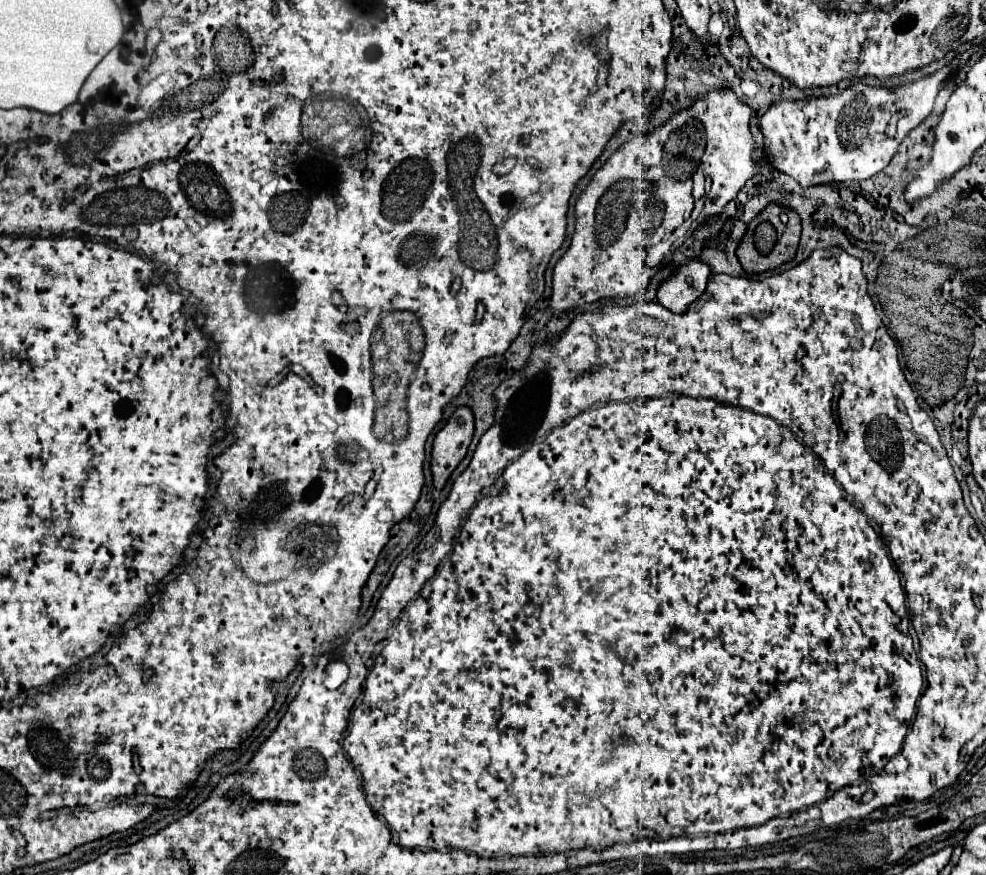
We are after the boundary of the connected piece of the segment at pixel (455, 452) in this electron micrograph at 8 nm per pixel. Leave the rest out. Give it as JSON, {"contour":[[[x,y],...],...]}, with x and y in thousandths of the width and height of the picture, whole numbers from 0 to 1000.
{"contour":[[[465,465],[440,502],[438,545],[442,559],[448,559],[452,554],[458,538],[473,522],[479,495],[481,495],[479,470],[475,470],[475,465]]]}

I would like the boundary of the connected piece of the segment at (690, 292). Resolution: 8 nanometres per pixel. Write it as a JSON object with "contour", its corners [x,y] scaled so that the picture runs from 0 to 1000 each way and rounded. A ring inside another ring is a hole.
{"contour":[[[698,298],[698,303],[690,305],[686,314],[667,328],[667,346],[682,358],[696,358],[698,349],[714,335],[718,314],[718,303],[712,303],[710,298]]]}

